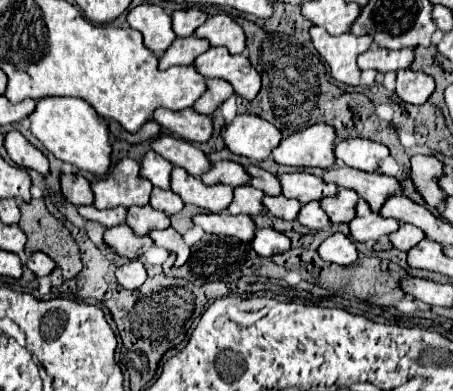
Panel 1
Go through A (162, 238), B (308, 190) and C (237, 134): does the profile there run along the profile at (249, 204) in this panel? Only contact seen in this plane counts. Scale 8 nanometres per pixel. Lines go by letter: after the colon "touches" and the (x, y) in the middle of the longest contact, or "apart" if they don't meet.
A: apart
B: apart
C: apart

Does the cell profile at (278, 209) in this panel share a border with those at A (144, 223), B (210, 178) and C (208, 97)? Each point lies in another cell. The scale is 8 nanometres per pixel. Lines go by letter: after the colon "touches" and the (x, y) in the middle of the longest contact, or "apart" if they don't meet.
A: apart
B: apart
C: apart

